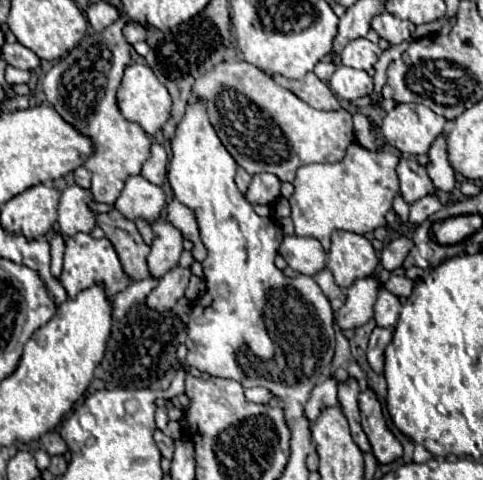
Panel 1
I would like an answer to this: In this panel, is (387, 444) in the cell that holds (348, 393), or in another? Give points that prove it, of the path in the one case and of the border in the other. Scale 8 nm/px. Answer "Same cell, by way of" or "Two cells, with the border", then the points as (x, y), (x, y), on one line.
Two cells, with the border (363, 387), (363, 390), (359, 393), (358, 404), (362, 419), (361, 425), (363, 431), (367, 434), (369, 443), (372, 447), (372, 452)

